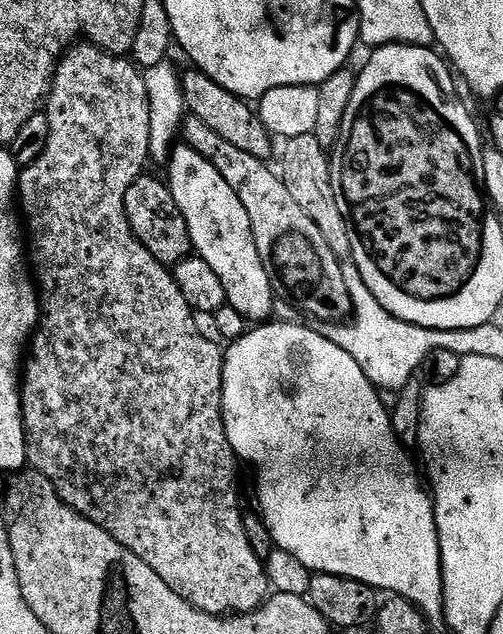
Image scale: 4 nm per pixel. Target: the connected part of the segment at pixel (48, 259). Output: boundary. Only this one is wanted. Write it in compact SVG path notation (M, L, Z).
M78 42L61 57L57 71L53 73L51 91L47 97L47 115L51 126L47 150L43 150L43 154L39 154L39 158L31 162L31 166L20 169L17 178L19 208L27 229L27 244L28 247L29 244L33 247L31 272L35 277L41 305L41 319L37 321L37 330L31 340L31 351L23 364L21 386L28 467L33 467L39 475L46 476L53 491L69 507L99 527L107 529L124 548L131 549L140 560L147 562L147 566L151 566L151 570L155 570L155 574L159 574L159 578L163 578L163 582L171 586L171 590L175 590L179 598L183 598L197 611L222 618L230 614L253 612L265 603L270 595L271 585L262 557L257 556L255 550L251 550L251 542L247 542L247 530L243 530L243 507L237 501L239 461L229 444L221 409L225 354L216 339L208 340L197 333L198 317L195 309L189 305L187 298L183 298L173 281L172 271L137 241L125 213L127 190L131 190L134 182L146 171L145 164L150 163L151 110L145 77L128 59L104 52L91 43Z

